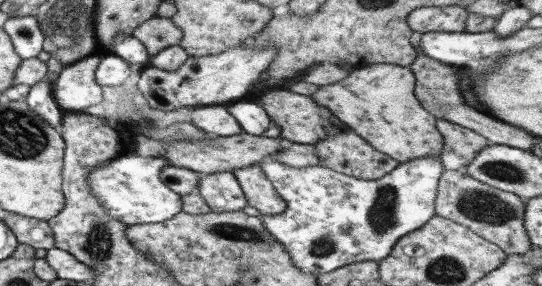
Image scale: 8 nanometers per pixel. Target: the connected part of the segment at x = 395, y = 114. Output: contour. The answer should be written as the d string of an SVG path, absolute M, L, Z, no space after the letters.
M374 63L352 70L336 83L318 86L318 89L309 97L318 106L324 106L326 110L330 110L332 117L343 123L353 134L362 138L371 148L392 158L397 164L427 157L439 158L444 140L435 128L435 119L414 96L414 84L415 78L409 67Z

